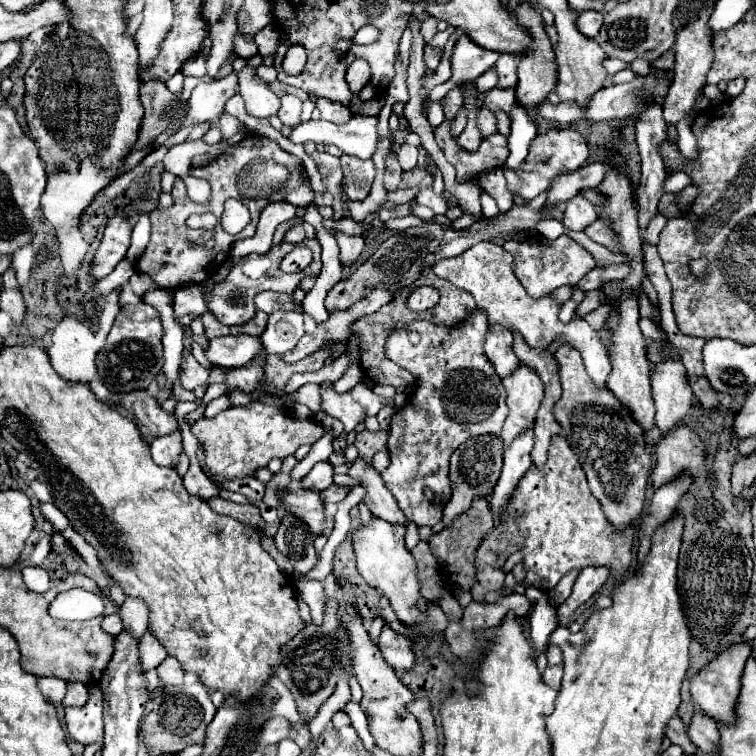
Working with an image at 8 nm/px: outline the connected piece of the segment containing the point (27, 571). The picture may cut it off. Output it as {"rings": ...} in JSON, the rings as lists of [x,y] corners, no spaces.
{"rings":[[[25,566],[21,570],[25,584],[29,586],[31,591],[36,593],[44,593],[50,587],[50,578],[43,568],[35,568],[35,566]]]}

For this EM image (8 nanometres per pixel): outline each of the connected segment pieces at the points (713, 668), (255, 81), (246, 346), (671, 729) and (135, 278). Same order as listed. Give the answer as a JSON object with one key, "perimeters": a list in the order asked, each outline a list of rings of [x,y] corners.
{"perimeters":[[[[733,642],[731,646],[721,650],[717,658],[707,662],[699,670],[699,674],[691,676],[691,698],[703,714],[707,714],[713,720],[723,722],[723,724],[729,724],[735,720],[735,702],[739,696],[741,672],[745,668],[747,658],[749,658],[749,644],[747,642]]],[[[245,66],[239,72],[239,92],[245,100],[245,108],[251,116],[269,118],[279,110],[279,98],[271,92],[269,84],[257,76],[255,68]]],[[[237,334],[237,336],[219,336],[209,342],[209,348],[205,350],[207,360],[213,366],[223,366],[223,368],[237,368],[249,364],[253,358],[263,352],[263,342],[261,336],[251,336],[251,334]]],[[[673,716],[673,718],[667,722],[665,736],[667,736],[673,744],[681,746],[685,754],[695,754],[697,746],[689,740],[689,736],[687,736],[687,728],[683,726],[683,722],[681,722],[681,718],[679,718],[679,716]]],[[[135,272],[135,274],[131,276],[129,284],[131,284],[131,290],[133,290],[139,298],[143,298],[143,294],[145,294],[145,292],[149,292],[149,290],[157,288],[157,284],[151,280],[151,276],[141,274],[141,272]]]]}

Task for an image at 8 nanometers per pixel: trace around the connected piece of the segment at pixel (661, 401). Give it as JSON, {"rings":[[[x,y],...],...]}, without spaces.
{"rings":[[[665,358],[655,364],[651,372],[653,400],[655,400],[655,422],[657,428],[667,434],[677,424],[681,424],[683,416],[693,406],[693,392],[685,376],[685,368],[679,358]]]}

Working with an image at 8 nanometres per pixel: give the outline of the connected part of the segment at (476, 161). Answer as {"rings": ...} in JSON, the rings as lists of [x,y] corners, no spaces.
{"rings":[[[443,122],[439,128],[435,128],[435,140],[445,152],[445,158],[455,166],[459,182],[465,176],[475,176],[475,174],[483,174],[487,170],[499,168],[507,160],[509,156],[507,138],[503,138],[501,134],[493,134],[487,140],[483,140],[477,152],[467,152],[449,134],[449,128],[451,128],[451,122]]]}

